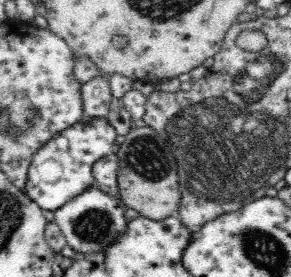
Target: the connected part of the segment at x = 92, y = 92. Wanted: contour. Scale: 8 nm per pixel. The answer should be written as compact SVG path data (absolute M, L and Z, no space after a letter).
M100 76L83 84L81 99L83 114L91 117L107 117L113 99L109 80Z

